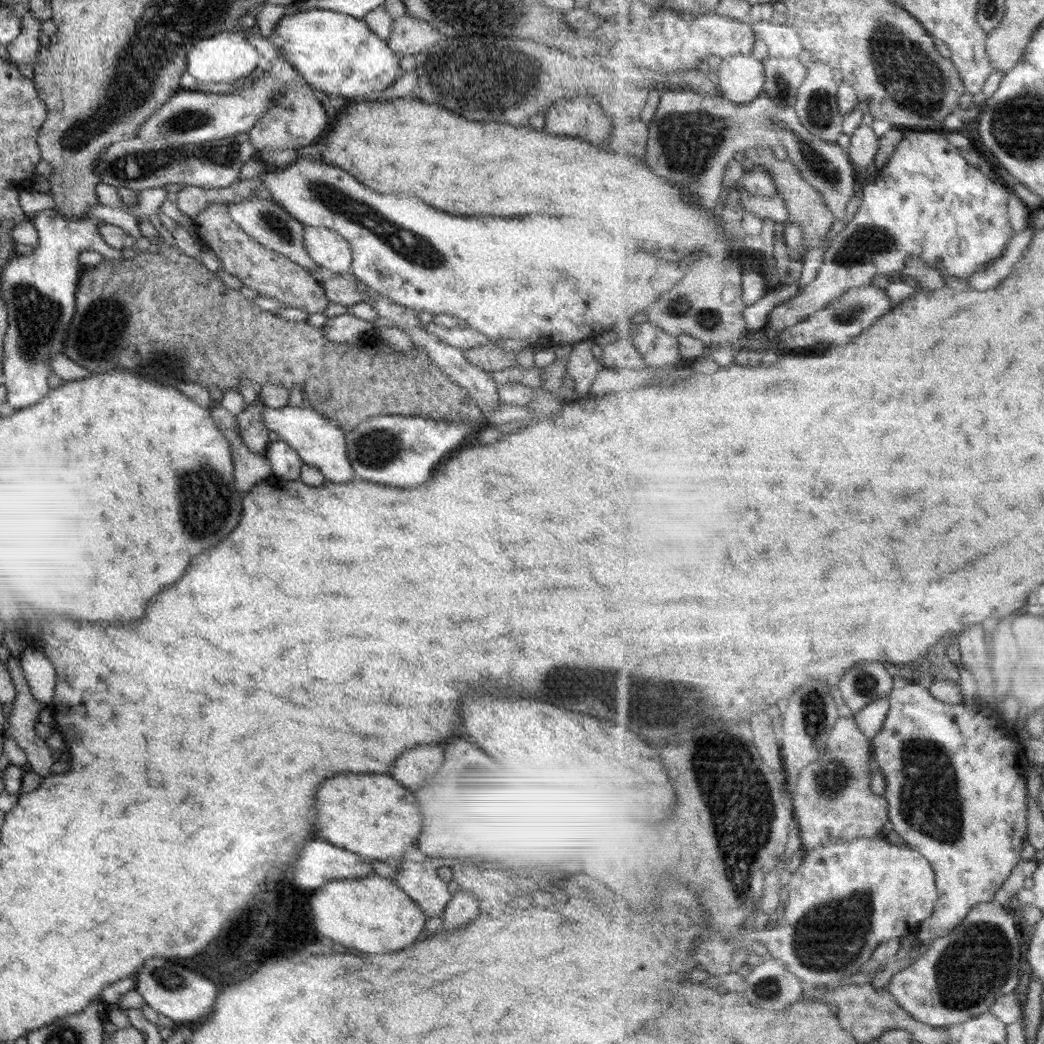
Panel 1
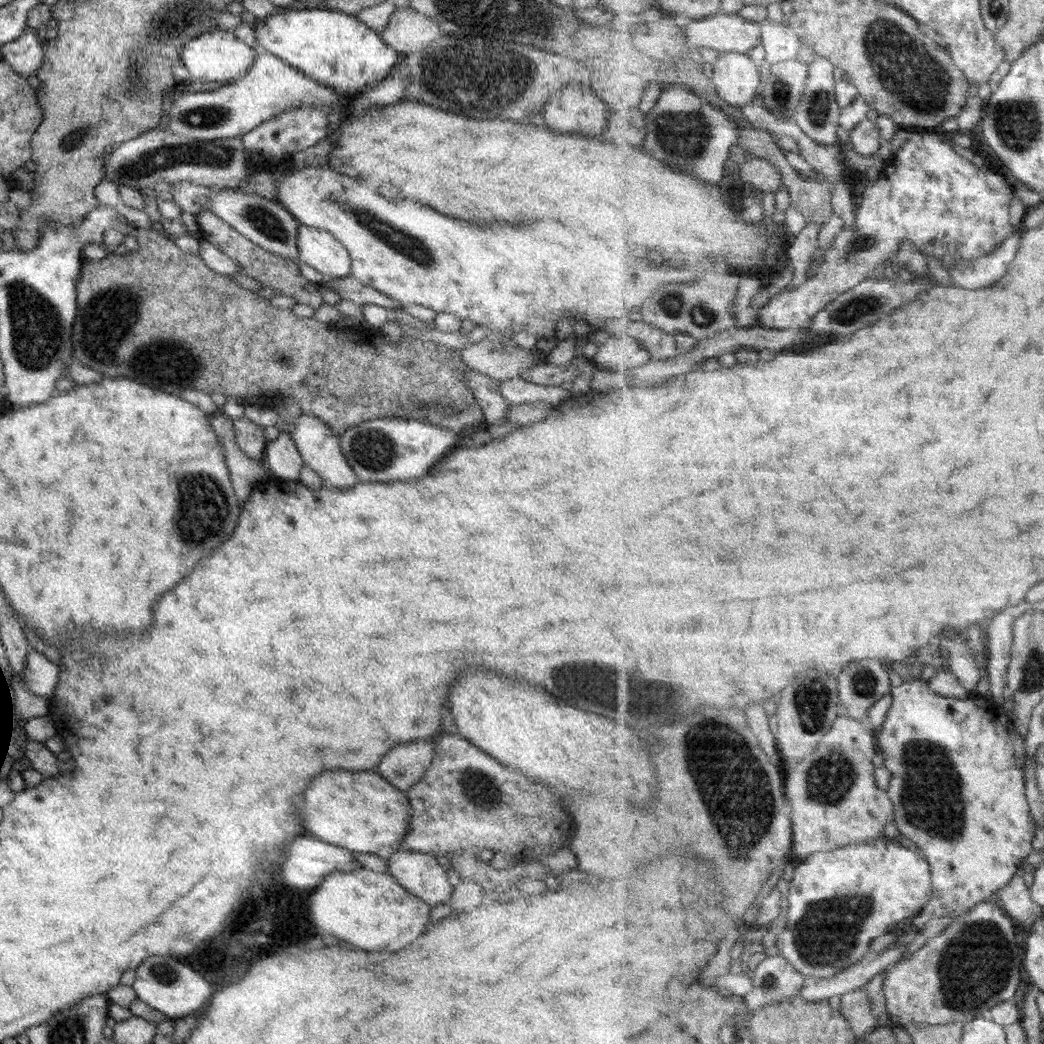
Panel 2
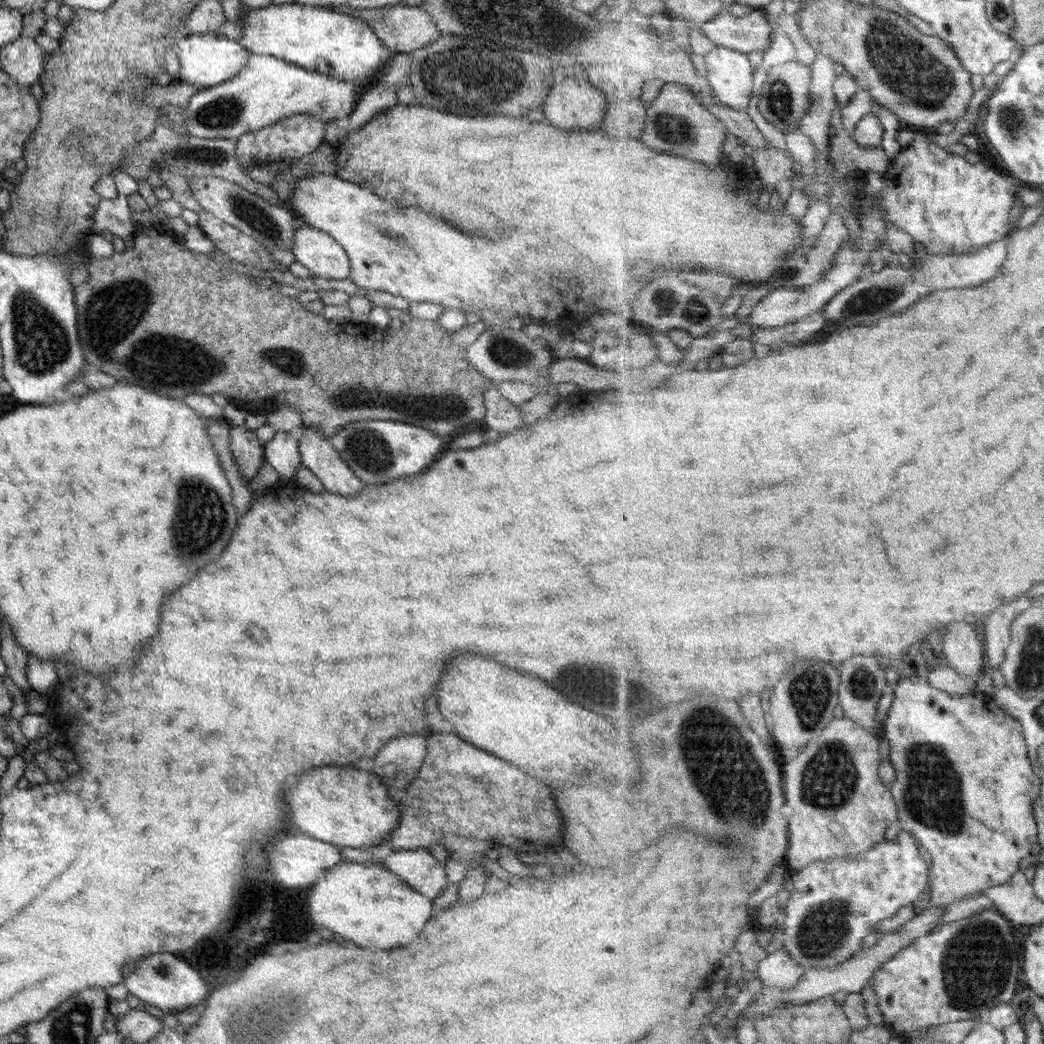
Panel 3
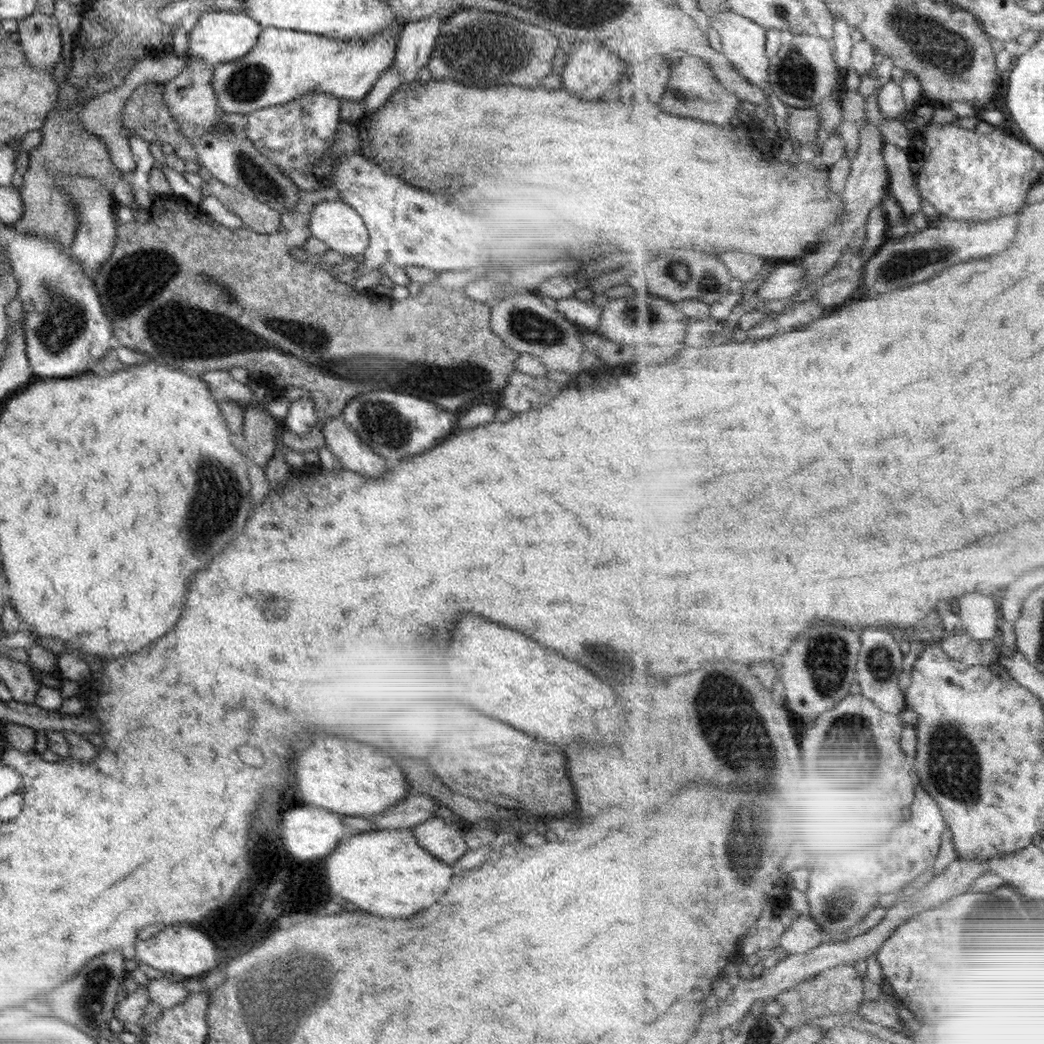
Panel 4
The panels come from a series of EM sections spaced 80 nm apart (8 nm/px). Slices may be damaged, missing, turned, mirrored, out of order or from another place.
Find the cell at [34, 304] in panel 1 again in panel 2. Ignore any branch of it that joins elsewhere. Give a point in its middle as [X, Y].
[34, 293]

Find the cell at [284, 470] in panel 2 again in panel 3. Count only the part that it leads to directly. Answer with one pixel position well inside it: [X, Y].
[282, 453]

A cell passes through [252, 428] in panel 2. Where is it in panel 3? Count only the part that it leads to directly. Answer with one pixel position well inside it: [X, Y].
[246, 448]

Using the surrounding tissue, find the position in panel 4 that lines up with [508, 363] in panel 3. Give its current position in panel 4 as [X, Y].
[527, 337]

